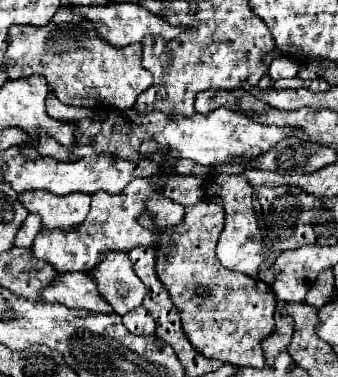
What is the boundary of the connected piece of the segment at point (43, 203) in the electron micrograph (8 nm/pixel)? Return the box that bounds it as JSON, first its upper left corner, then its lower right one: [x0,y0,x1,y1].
[18,191,90,231]

